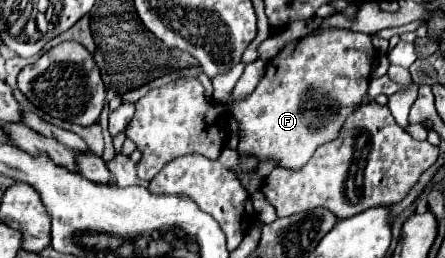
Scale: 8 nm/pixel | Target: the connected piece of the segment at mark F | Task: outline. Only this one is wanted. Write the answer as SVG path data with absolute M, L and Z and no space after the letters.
M327 29L319 35L289 43L267 63L263 79L245 99L237 101L231 96L244 71L243 62L225 75L215 77L215 101L231 107L239 123L239 157L255 157L257 163L273 161L275 167L293 171L301 169L317 147L337 139L345 119L361 105L375 55L377 51L369 35L347 29Z

